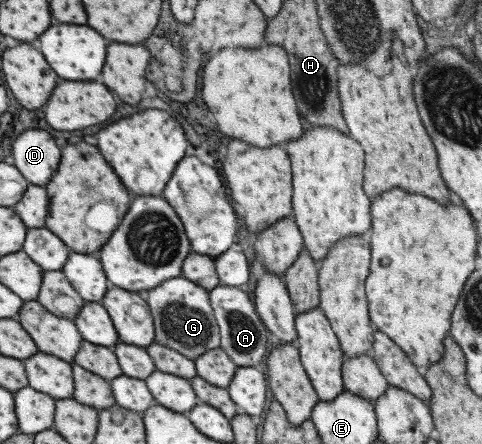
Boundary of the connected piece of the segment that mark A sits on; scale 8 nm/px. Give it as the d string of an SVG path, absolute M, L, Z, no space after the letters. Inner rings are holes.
M218 285L207 291L220 334L220 348L237 367L254 367L266 352L266 327L256 314L248 294L238 288Z

